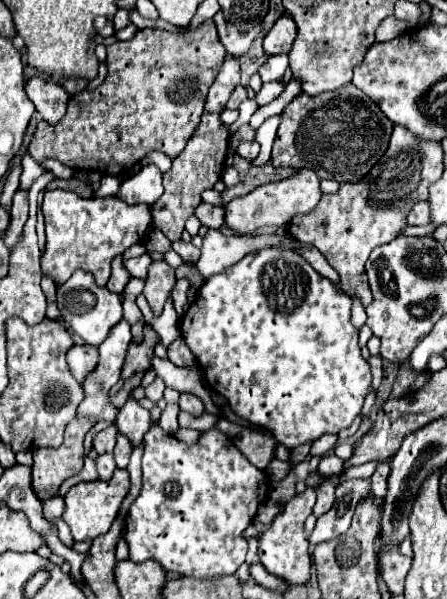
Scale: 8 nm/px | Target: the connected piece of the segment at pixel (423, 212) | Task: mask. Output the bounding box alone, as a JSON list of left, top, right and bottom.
[407,202,429,226]

